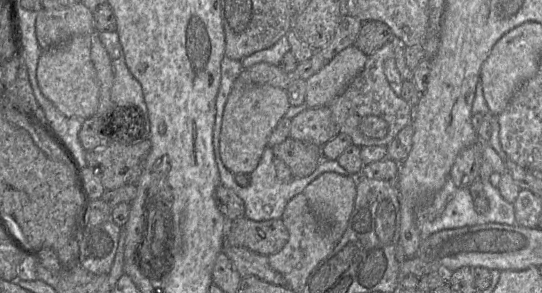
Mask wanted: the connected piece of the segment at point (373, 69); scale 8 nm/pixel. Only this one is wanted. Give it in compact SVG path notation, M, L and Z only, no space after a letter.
M391 40L369 55L360 73L327 106L340 133L349 135L352 144L358 147L387 146L413 121L414 109L401 96L395 94L384 74L384 62L387 58L393 57L396 43L396 40Z

